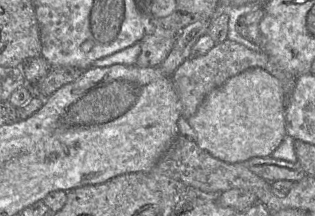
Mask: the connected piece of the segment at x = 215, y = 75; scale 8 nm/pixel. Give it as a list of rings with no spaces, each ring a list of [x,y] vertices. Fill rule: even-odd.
[[[226,39],[222,43],[215,44],[205,55],[186,59],[172,75],[172,83],[180,101],[182,117],[188,119],[193,116],[205,97],[229,78],[255,67],[266,70],[280,81],[285,94],[285,106],[287,108],[297,77],[280,67],[264,50],[260,52],[254,51],[242,44]]]

